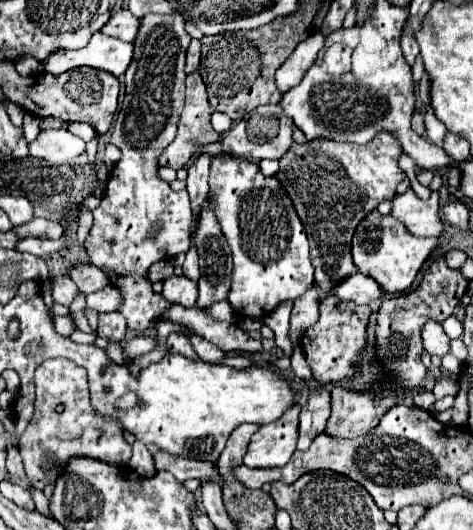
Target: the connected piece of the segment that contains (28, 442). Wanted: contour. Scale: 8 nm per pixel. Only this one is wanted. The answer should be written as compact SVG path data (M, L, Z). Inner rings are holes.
M47 359L35 371L35 389L35 411L21 435L19 453L23 457L25 473L37 489L55 481L65 463L77 455L101 459L111 465L129 465L131 445L123 437L123 425L119 425L119 421L111 421L111 417L99 417L99 413L91 409L87 373L83 367L67 359ZM57 405L65 405L65 411L57 413Z

